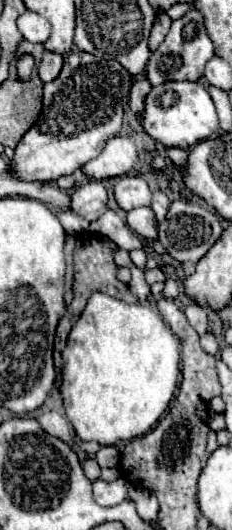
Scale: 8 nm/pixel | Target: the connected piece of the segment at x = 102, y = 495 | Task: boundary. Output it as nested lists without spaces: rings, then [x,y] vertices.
[[[119,477],[119,479],[111,481],[111,483],[105,483],[105,481],[97,479],[93,483],[93,499],[101,507],[115,507],[115,505],[125,501],[127,489],[129,489],[129,485],[127,485],[127,481],[123,477]]]

